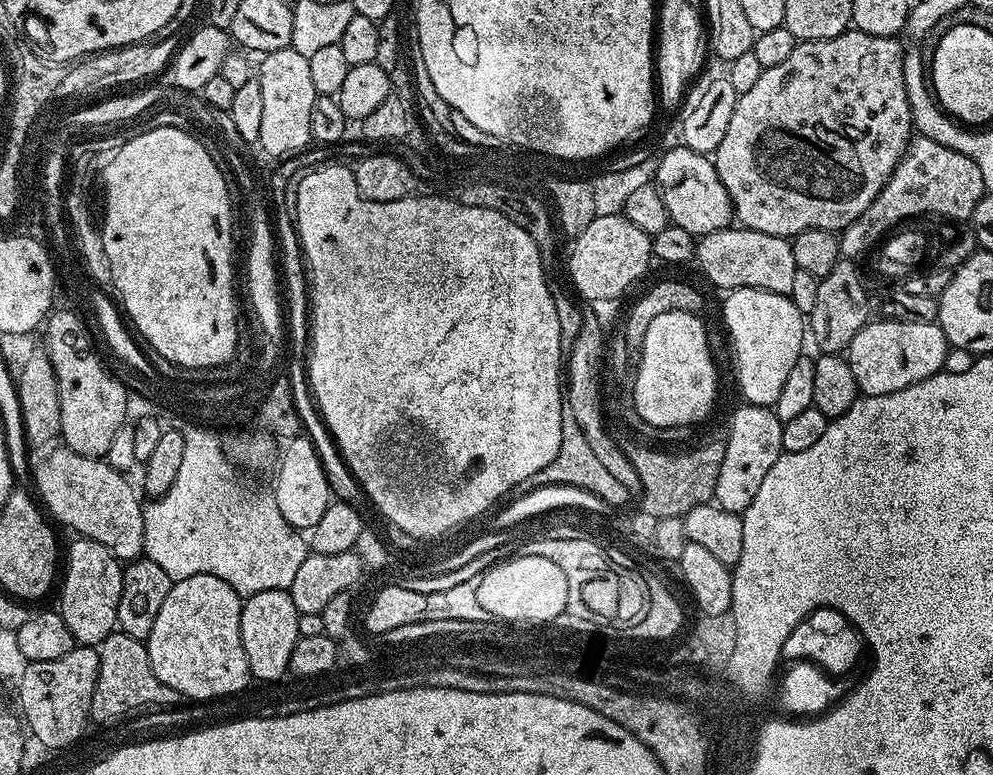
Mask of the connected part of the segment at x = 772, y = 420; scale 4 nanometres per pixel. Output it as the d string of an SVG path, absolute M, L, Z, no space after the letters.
M745 403L732 416L732 425L729 426L729 436L726 437L725 458L718 473L714 500L719 507L728 512L743 514L750 502L754 502L754 494L762 487L762 478L770 474L770 466L778 462L784 452L782 446L782 430L784 425L777 418L771 407L759 404Z

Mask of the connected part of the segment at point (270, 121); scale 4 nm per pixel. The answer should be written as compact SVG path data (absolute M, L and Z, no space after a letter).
M289 46L274 48L258 64L258 84L260 80L260 141L259 147L265 148L273 158L296 154L299 148L308 144L314 128L314 113L318 93L314 78L310 74L308 57Z

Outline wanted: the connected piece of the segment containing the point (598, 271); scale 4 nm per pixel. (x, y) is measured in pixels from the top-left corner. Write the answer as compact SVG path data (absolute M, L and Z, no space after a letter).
M623 214L612 216L598 216L582 231L580 236L575 237L572 248L572 257L568 260L568 272L576 283L576 288L584 296L589 296L592 302L608 302L611 296L624 292L644 271L648 268L648 259L653 259L653 237L644 232L635 222L629 220Z

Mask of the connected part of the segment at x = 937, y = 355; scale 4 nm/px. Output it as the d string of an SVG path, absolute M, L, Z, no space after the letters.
M887 318L865 324L846 349L846 359L856 379L856 387L865 396L881 396L914 382L922 382L941 371L949 342L939 323L922 320Z

